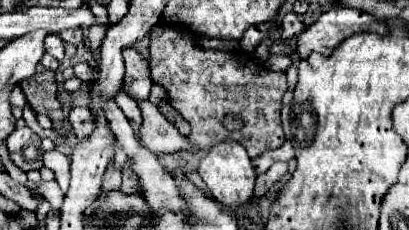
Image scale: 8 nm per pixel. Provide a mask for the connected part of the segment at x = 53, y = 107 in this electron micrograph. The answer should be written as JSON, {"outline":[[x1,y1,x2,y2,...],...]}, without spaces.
{"outline":[[41,62,35,70,33,78,27,78,25,82,19,82,21,90,27,96,29,106,39,112,47,114,51,120,63,120,63,110,57,100,57,84,55,84,55,72,45,68]]}

